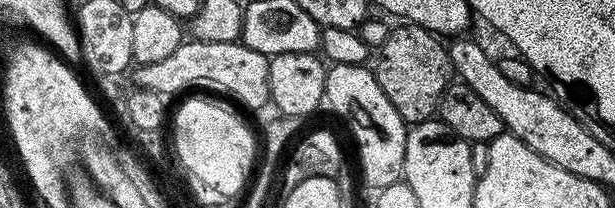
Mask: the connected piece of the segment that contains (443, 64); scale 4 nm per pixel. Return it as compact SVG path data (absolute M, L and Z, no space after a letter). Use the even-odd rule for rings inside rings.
M416 26L397 27L401 28L394 27L390 31L387 42L383 42L383 46L376 53L375 75L379 86L383 86L383 94L387 94L387 102L391 102L391 106L395 106L395 110L399 110L406 125L422 124L425 120L434 119L438 115L443 94L449 89L455 76L453 64L449 61L448 47L434 33Z

